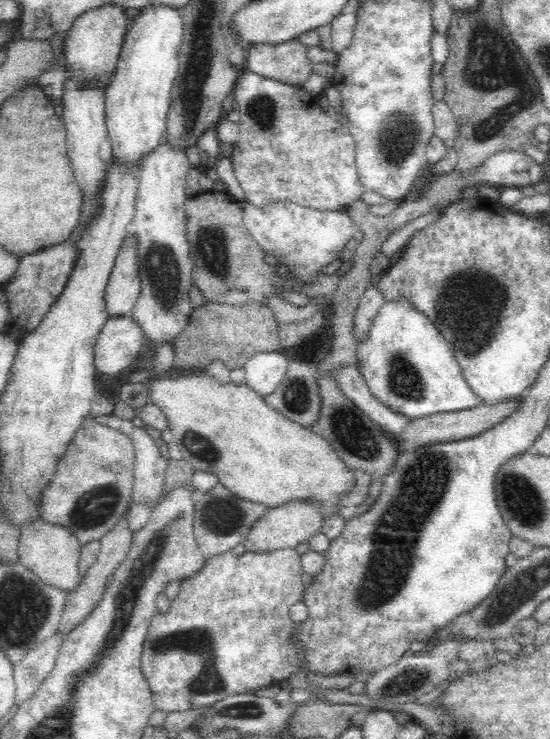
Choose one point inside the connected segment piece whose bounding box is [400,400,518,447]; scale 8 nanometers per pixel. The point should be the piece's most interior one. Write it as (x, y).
(441, 427)

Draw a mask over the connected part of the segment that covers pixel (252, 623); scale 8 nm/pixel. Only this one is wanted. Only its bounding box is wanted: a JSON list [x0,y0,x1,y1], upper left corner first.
[141,549,307,712]

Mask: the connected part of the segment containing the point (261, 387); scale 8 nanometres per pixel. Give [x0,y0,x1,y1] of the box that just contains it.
[243,351,288,396]

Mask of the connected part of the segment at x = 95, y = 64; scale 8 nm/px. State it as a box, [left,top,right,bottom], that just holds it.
[63,3,133,88]

